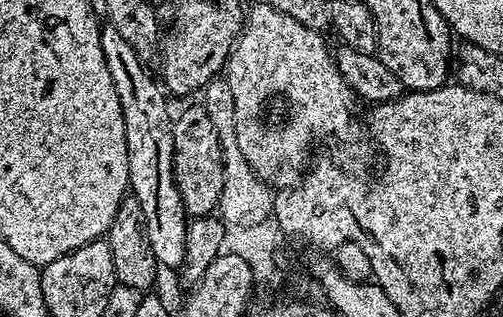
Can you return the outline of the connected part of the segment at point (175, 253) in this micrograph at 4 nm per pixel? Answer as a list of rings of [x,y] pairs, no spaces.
[[[106,23],[101,26],[100,47],[104,51],[104,63],[108,63],[108,71],[112,75],[112,83],[116,86],[116,95],[120,98],[120,111],[124,115],[124,135],[128,147],[128,175],[130,176],[129,192],[140,199],[140,208],[144,211],[144,223],[148,223],[148,239],[152,243],[152,251],[156,255],[159,266],[181,266],[186,260],[186,229],[188,214],[182,202],[182,195],[174,178],[174,117],[170,113],[170,105],[163,86],[154,82],[151,70],[136,59],[136,51],[128,44],[120,31]]]

